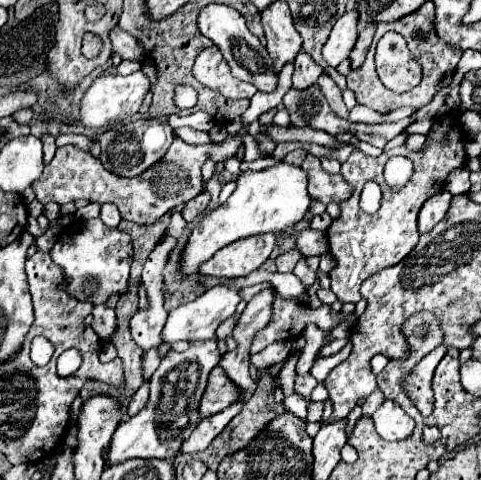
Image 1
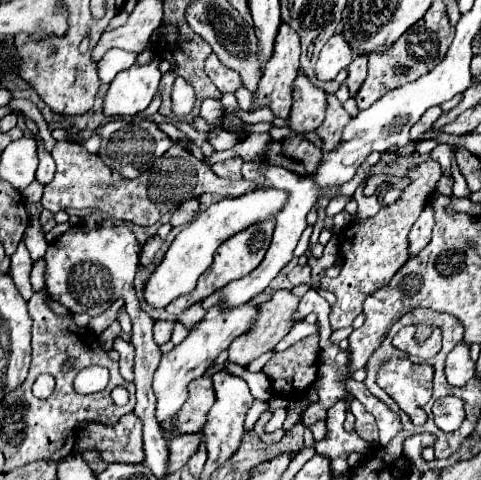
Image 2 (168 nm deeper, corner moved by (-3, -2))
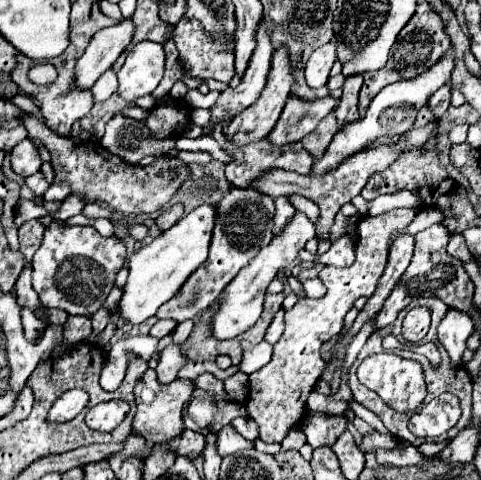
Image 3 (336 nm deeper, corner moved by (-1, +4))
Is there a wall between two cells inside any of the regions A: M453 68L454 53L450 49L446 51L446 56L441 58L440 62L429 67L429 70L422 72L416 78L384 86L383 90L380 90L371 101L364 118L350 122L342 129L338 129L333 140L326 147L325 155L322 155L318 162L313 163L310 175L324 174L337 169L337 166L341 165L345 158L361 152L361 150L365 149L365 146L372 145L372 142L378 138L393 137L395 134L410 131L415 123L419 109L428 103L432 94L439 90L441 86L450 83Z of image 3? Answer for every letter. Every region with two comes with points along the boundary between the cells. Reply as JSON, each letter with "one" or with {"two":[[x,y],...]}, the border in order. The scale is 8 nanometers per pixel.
{"A":"one"}

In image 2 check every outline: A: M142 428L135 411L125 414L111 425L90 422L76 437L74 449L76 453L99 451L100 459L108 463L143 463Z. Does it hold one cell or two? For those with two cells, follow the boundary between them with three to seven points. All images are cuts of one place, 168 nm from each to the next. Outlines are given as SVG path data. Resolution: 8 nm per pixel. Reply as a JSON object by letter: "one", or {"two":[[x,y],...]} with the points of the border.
{"A":"one"}

